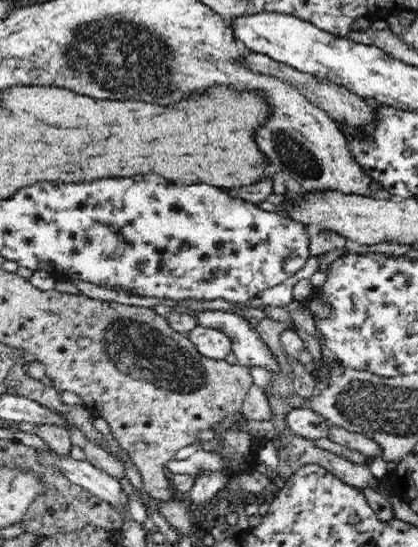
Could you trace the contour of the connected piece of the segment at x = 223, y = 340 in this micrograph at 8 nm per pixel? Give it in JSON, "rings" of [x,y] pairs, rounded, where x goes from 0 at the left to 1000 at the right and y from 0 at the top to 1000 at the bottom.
{"rings":[[[471,594],[447,614],[488,653],[536,658],[555,644],[555,620],[529,603]]]}

